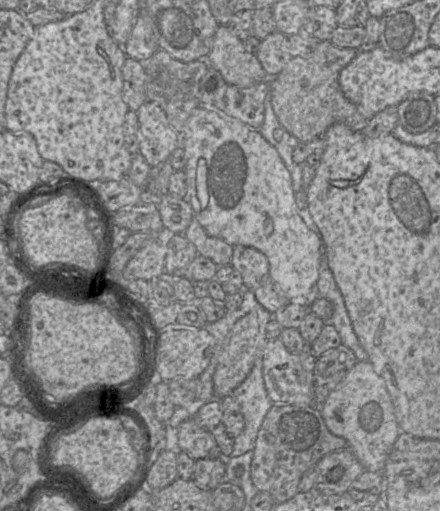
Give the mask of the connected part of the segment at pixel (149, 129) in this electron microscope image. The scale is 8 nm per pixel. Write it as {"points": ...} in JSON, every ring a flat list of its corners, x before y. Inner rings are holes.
{"points":[[147,100,136,111,136,114,138,119,137,139,139,153,151,167,168,160,172,152,178,146,181,146,181,136,172,128,165,112,158,104]]}

